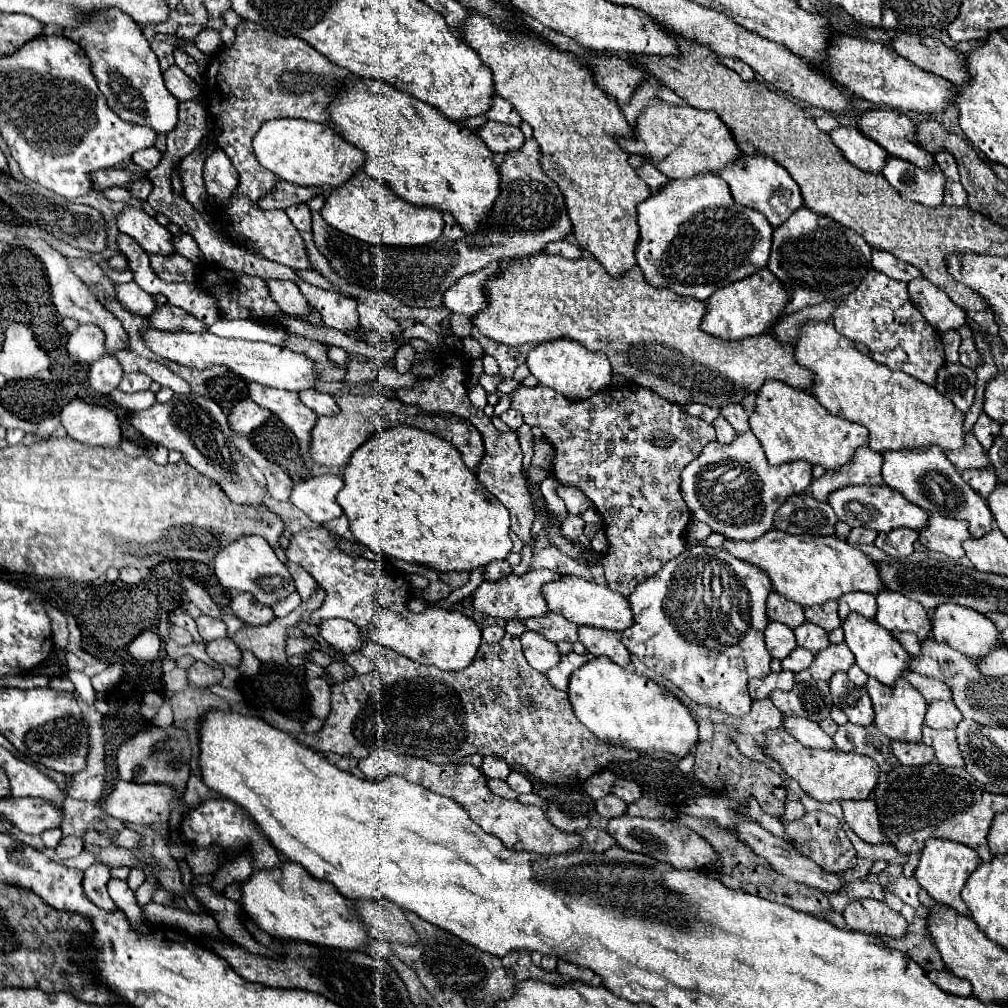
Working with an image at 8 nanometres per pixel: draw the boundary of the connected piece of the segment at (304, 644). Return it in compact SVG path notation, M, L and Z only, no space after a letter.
M313 637L307 639L291 638L287 640L286 654L291 657L296 654L303 654L314 648L316 640Z

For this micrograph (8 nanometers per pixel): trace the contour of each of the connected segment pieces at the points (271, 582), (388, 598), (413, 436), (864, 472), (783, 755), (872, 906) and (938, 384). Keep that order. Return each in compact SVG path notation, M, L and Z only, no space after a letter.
M241 536L233 544L221 548L215 556L215 574L221 586L239 592L249 592L257 602L265 606L273 606L275 602L281 602L295 592L295 582L289 570L277 558L275 550L267 544L267 540L263 540L261 536Z
M325 526L307 528L293 534L291 546L287 548L287 556L291 562L303 566L327 592L325 604L307 620L311 626L317 626L329 618L345 618L361 630L367 630L371 620L381 610L403 612L407 608L407 600L411 598L409 590L399 590L399 576L397 572L393 572L393 568L385 568L383 572L373 560L341 552Z
M395 426L395 428L389 428L389 430L381 430L377 432L375 436L371 436L365 444L361 444L353 456L351 456L351 462L347 464L345 468L345 474L343 474L343 490L339 492L337 500L339 500L339 506L343 508L347 520L349 520L349 530L351 534L355 536L355 540L359 544L365 544L370 550L378 555L384 555L386 557L401 558L405 562L415 562L415 564L423 564L427 568L433 568L437 572L449 572L449 570L473 570L473 568L481 568L485 566L487 562L491 560L503 560L509 552L511 552L511 538L509 538L509 510L493 496L489 494L489 490L485 490L477 476L465 466L463 458L461 458L461 452L449 442L449 440L443 440L435 434L429 434L429 432L423 432L419 428L411 428L411 426Z
M863 444L861 448L855 450L853 460L845 464L845 468L827 470L821 478L815 478L805 494L813 496L819 502L827 502L829 492L851 486L851 484L885 484L881 478L881 464L883 464L883 454L875 452L869 448L869 444Z
M783 728L765 732L765 752L783 766L783 772L787 776L797 780L801 788L819 802L869 798L879 778L879 766L873 758L857 754L857 752L805 748L793 736L789 736L789 732L785 732Z
M855 900L845 908L843 916L849 930L889 938L903 938L907 934L907 920L899 912L891 910L885 902Z
M945 362L941 370L937 370L937 380L935 380L935 388L941 396L949 398L961 412L967 412L969 406L973 404L973 396L975 396L975 372L963 364L951 364Z

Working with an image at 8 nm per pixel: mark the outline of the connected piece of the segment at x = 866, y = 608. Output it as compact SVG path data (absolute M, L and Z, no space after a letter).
M849 592L843 598L839 598L839 616L841 618L845 618L845 614L855 612L855 610L865 618L873 618L877 612L875 596L871 596L867 592Z

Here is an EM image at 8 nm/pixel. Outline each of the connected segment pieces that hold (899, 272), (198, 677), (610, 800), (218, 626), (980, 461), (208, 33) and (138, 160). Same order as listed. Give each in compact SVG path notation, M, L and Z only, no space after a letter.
M883 250L873 252L873 268L877 268L879 272L883 272L895 280L901 280L901 282L909 282L913 278L923 276L915 266L911 266L903 260L897 260L889 252L883 252Z
M195 662L193 666L187 668L187 678L189 684L199 686L199 688L207 688L213 684L219 684L223 678L223 670L219 666L209 666L205 662Z
M611 794L603 798L603 816L605 816L605 818L621 816L621 814L625 814L625 810L627 810L627 804L625 804L621 798L611 796Z
M199 616L199 618L195 618L195 622L197 622L197 628L199 628L199 634L201 634L203 642L228 637L227 626L225 626L225 622L219 620L219 618Z
M965 432L965 444L961 448L957 448L957 450L945 452L945 456L959 470L989 466L989 460L987 460L981 444L977 444L977 438L973 436L973 432Z
M209 28L200 31L195 39L195 43L197 48L210 58L222 46L220 34L216 30Z
M145 148L145 150L139 150L139 152L135 152L133 156L133 162L135 164L139 164L141 168L155 168L155 164L159 164L161 162L161 158L163 158L163 154L157 150L157 148Z

